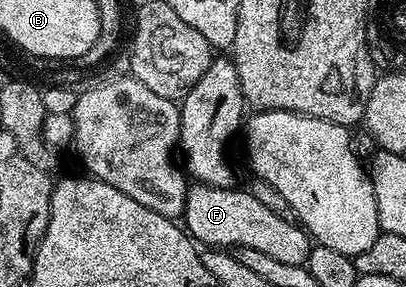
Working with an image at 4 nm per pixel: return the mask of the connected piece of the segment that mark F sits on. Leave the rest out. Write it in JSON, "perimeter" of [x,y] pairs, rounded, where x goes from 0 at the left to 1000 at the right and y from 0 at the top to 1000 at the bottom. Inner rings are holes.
{"perimeter":[[[490,638],[466,641],[448,784],[475,843],[495,857],[621,861],[626,875],[645,875],[645,889],[685,902],[685,916],[749,923],[771,861],[756,808],[736,780],[704,777],[704,763],[672,749],[658,721],[635,707],[635,693],[626,693],[608,655],[549,659]]]}

